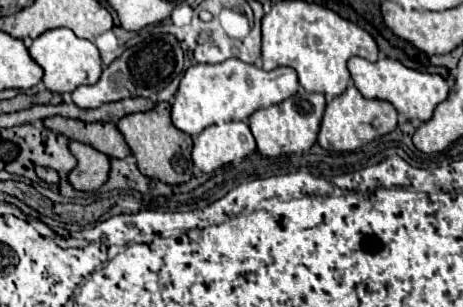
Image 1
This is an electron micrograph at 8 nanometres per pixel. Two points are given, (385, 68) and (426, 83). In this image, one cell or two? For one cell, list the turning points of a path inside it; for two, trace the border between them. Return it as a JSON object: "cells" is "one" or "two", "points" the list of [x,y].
{"cells":"one","points":[[407,76]]}

